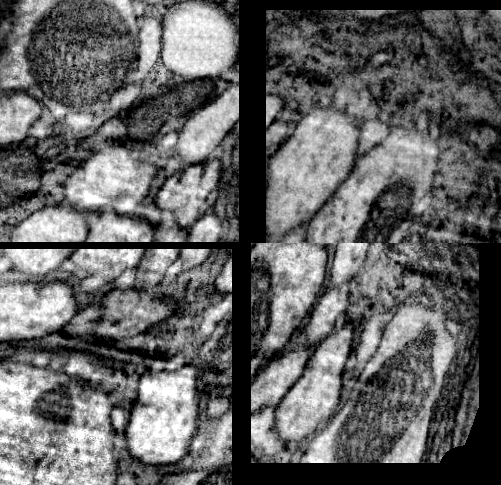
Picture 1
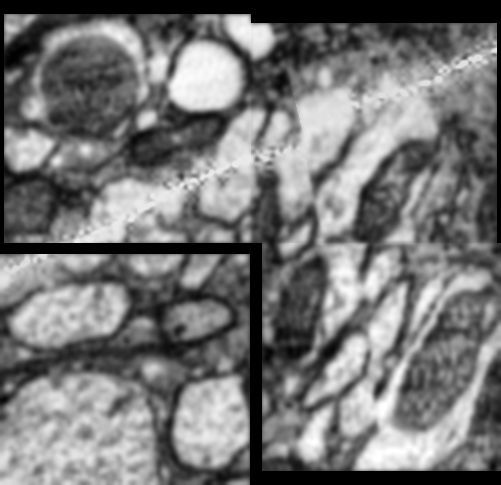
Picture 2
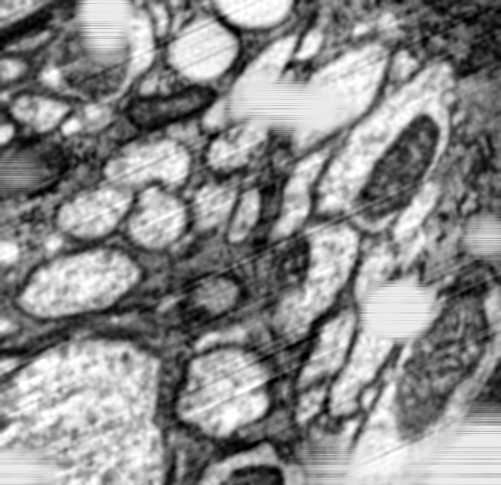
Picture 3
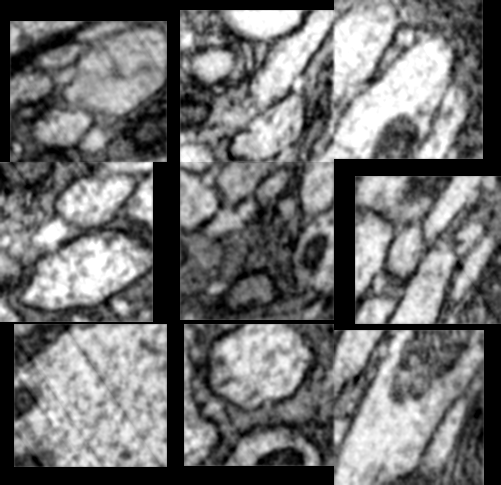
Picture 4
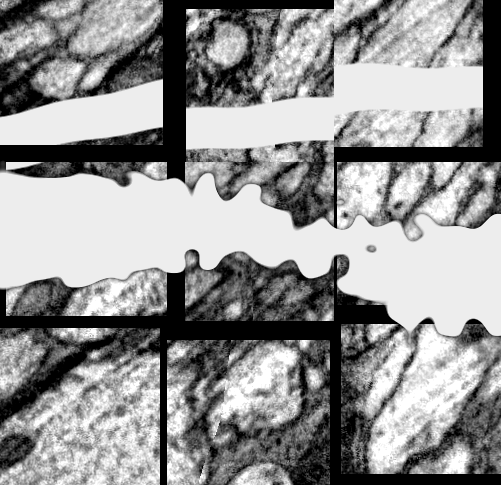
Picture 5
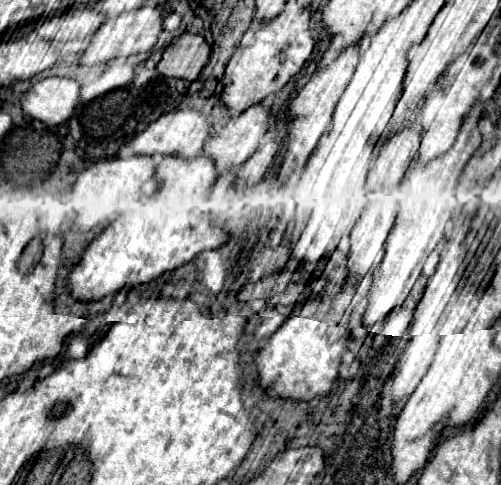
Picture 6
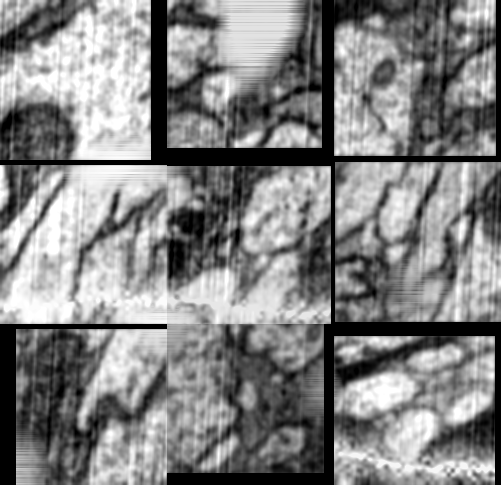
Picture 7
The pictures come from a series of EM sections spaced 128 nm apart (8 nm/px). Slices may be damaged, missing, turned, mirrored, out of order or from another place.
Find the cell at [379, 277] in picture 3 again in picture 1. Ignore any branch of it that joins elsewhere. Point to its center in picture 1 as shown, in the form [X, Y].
[325, 318]

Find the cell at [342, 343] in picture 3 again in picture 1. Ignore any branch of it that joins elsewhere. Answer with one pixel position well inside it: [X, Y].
[268, 389]

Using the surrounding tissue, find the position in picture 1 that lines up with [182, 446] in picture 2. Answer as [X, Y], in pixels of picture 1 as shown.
[151, 432]

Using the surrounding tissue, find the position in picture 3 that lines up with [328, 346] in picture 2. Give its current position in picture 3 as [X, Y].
[304, 351]

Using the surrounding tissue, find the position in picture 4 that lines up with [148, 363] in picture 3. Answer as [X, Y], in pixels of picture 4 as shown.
[162, 344]

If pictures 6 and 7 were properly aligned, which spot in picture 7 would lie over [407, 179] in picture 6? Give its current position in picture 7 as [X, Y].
[443, 173]

